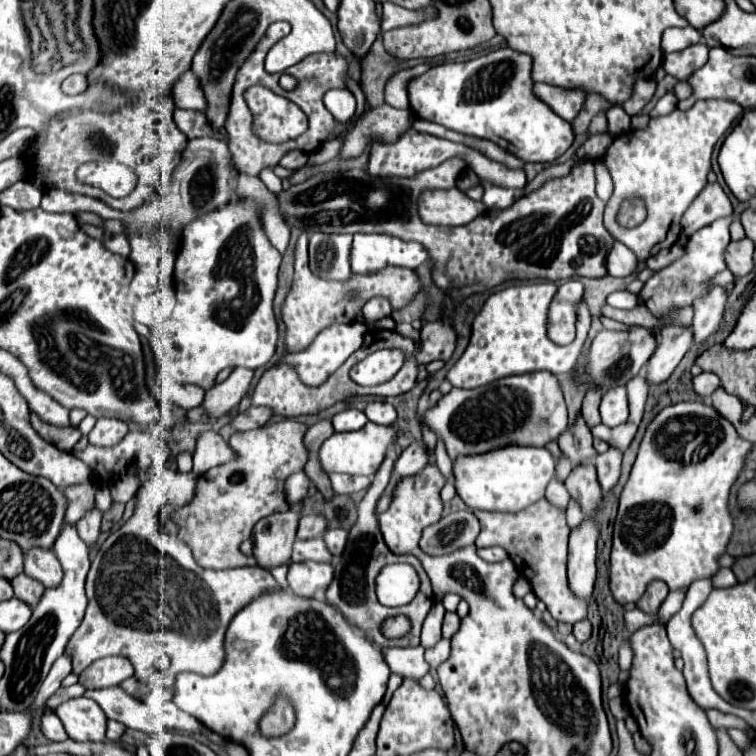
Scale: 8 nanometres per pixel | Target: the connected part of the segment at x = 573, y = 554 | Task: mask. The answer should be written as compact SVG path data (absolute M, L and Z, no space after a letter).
M585 520L569 536L569 590L575 598L591 600L595 586L595 552L597 552L597 522Z

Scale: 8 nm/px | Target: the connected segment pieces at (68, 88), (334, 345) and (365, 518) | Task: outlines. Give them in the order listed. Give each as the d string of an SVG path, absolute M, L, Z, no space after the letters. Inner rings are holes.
M71 74L61 84L61 90L65 94L81 94L85 88L87 88L87 78L83 74Z
M361 322L331 324L331 326L327 326L327 330L321 330L317 334L317 338L311 342L311 346L307 346L301 352L289 352L289 354L285 354L279 360L279 364L291 364L297 370L297 374L299 374L299 378L301 378L303 384L307 384L307 386L321 386L331 372L335 372L355 350L361 348L365 330L367 330L367 326L361 324Z
M385 460L381 464L381 468L377 470L377 474L373 476L373 482L371 482L369 490L365 492L363 500L357 504L357 522L349 530L347 546L345 546L339 562L335 564L335 578L327 588L327 602L333 604L335 608L339 608L341 614L349 622L353 622L357 628L361 628L365 632L365 636L369 640L373 640L377 646L419 646L421 624L423 624L423 620L425 620L425 616L427 616L427 612L429 612L429 608L433 604L433 591L429 576L425 574L421 562L413 554L395 555L389 552L387 544L383 542L383 536L381 536L381 530L379 530L379 524L377 524L377 514L375 514L377 500L383 494L383 490L387 488L387 482L391 478L391 470L393 470L393 462ZM399 562L409 563L415 568L420 578L419 592L417 592L417 598L411 600L411 604L399 606L399 608L387 608L387 606L379 604L379 600L375 596L375 590L373 590L373 580L375 580L375 576L379 574L379 570L385 564ZM393 616L405 616L411 622L411 630L403 638L385 638L381 634L381 624L387 618L393 618Z

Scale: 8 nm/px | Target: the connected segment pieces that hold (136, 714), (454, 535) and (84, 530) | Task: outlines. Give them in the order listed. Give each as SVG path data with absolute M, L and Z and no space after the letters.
M119 686L101 688L101 690L87 690L85 696L95 700L101 706L101 710L107 714L107 718L117 720L117 722L125 724L127 728L151 732L149 708L145 708L139 700L131 698Z
M471 510L445 514L437 524L423 530L421 548L429 554L449 554L469 546L479 536L479 520Z
M99 508L87 510L85 516L75 526L77 526L79 536L87 542L87 546L91 546L101 532L101 512L99 512Z

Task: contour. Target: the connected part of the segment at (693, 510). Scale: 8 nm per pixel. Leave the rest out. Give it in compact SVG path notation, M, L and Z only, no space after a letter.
M679 402L679 404L673 404L673 406L667 406L665 410L661 410L655 420L647 426L647 432L641 440L641 446L639 446L639 454L637 454L637 460L633 464L633 470L631 470L631 476L621 492L621 500L619 500L619 514L617 514L617 520L615 520L615 534L613 534L613 550L611 550L611 592L615 596L615 600L619 604L629 604L629 602L637 602L641 598L641 594L645 592L647 584L651 580L663 580L671 592L675 590L681 590L681 588L689 588L689 584L693 580L699 580L699 578L713 578L717 574L717 570L721 568L719 566L719 558L725 554L727 546L729 546L729 540L731 540L731 534L733 534L733 516L731 516L731 510L729 510L729 488L735 484L739 472L743 470L745 466L745 458L747 454L751 452L751 442L743 440L735 426L731 426L731 422L727 422L713 406L705 404L705 402Z

